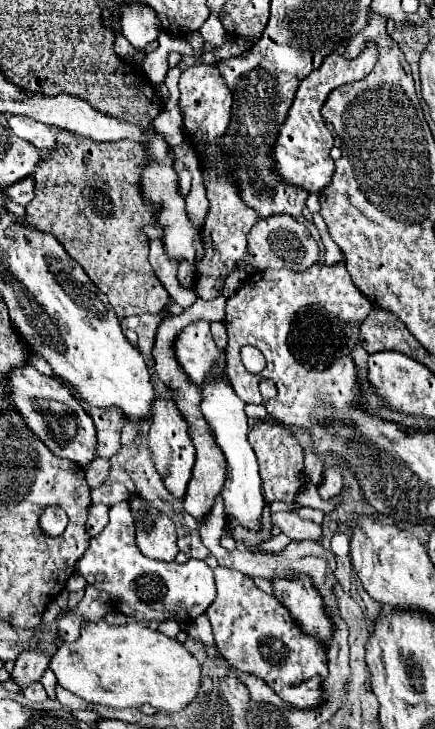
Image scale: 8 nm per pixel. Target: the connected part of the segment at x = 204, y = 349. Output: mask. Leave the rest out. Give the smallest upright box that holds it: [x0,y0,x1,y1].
[174,320,224,386]

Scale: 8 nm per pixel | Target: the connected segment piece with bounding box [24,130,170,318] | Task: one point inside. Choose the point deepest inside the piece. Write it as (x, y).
(87, 197)

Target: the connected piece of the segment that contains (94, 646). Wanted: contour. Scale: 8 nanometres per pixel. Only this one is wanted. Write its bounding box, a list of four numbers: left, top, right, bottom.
[50,620,200,712]

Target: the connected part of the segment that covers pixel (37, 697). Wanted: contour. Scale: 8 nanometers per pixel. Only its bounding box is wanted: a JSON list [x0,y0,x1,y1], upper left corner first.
[22,682,48,702]

